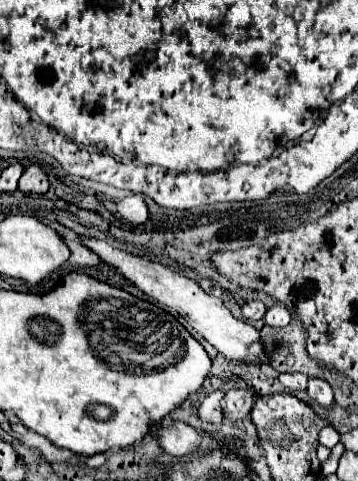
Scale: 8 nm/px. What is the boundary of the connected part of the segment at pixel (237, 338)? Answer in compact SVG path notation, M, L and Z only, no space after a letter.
M83 238L85 246L89 246L97 256L101 256L101 260L105 260L109 266L117 268L125 278L129 278L139 290L143 290L149 298L153 298L159 306L171 308L175 310L179 316L183 316L209 344L213 344L225 358L229 358L235 364L269 364L269 356L265 352L265 346L261 342L259 330L253 328L251 324L237 320L231 310L221 302L221 298L209 296L201 290L201 286L197 282L193 282L187 276L181 276L177 272L173 272L171 268L133 256L129 252L117 250L113 246L109 246L103 240L95 240L95 238Z

